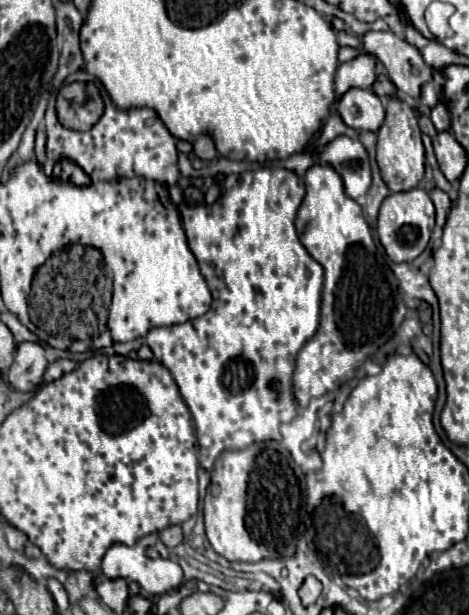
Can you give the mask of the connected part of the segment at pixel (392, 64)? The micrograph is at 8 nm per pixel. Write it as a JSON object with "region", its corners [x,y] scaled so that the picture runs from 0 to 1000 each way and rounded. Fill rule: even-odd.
{"region":[[[834,49],[783,52],[774,81],[804,91],[821,104],[834,133],[881,159],[893,159],[898,140],[923,127],[923,114],[906,104],[898,85]]]}

